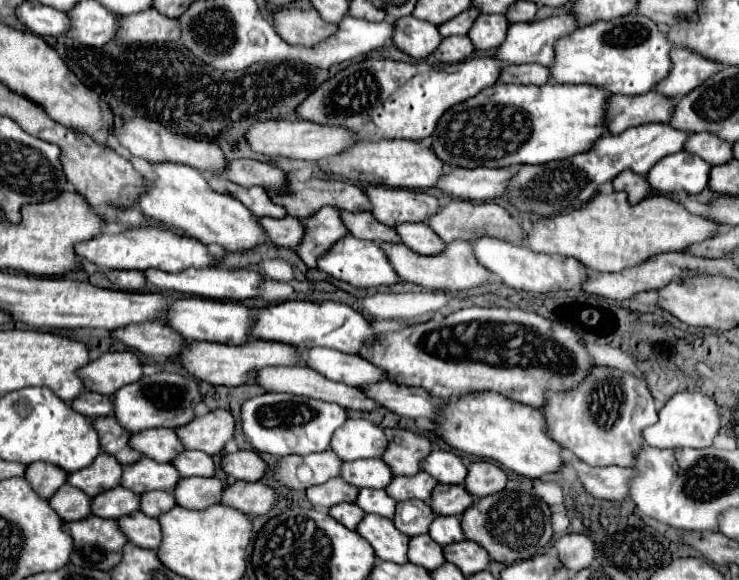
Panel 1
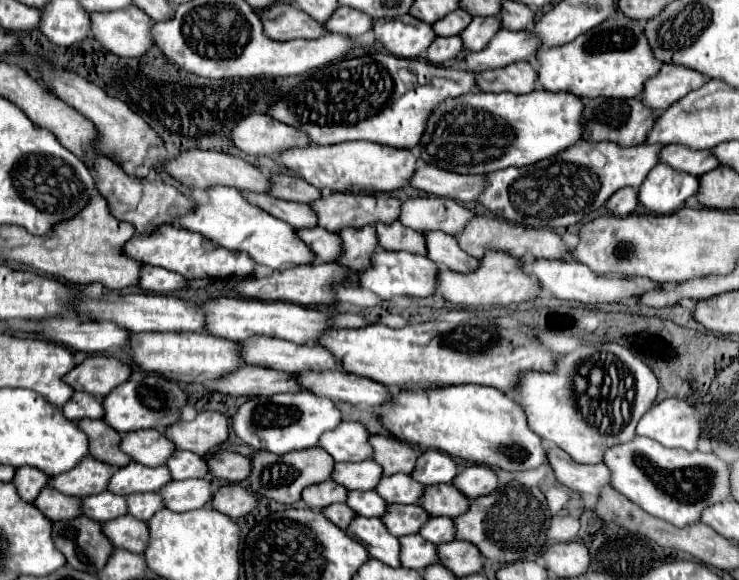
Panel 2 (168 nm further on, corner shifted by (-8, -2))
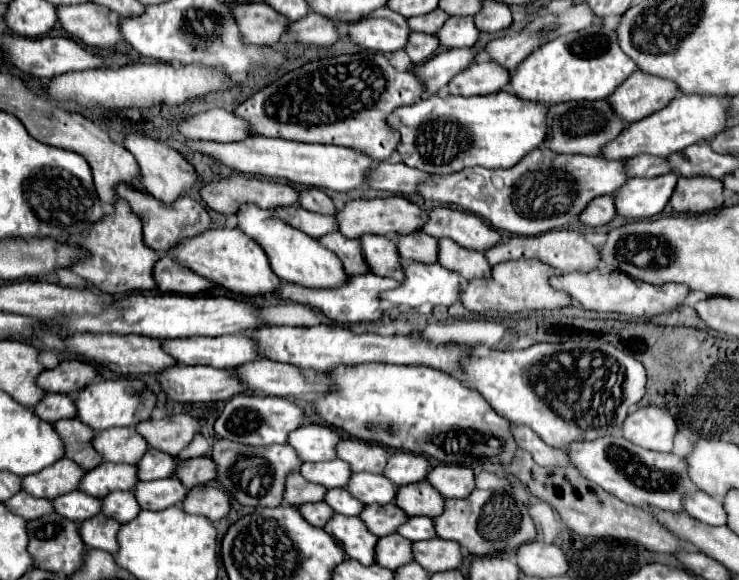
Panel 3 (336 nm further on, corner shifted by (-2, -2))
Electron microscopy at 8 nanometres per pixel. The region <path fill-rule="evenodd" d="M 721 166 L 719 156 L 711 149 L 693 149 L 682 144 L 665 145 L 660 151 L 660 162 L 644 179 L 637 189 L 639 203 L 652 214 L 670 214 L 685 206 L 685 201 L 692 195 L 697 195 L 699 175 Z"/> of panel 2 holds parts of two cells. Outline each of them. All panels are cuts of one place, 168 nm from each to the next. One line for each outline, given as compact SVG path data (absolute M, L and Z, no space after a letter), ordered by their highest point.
M682 144L665 145L660 151L660 162L692 175L704 175L721 166L719 156L711 149L693 149Z
M659 162L637 189L639 203L652 214L670 214L685 206L685 201L697 195L699 176L679 171Z

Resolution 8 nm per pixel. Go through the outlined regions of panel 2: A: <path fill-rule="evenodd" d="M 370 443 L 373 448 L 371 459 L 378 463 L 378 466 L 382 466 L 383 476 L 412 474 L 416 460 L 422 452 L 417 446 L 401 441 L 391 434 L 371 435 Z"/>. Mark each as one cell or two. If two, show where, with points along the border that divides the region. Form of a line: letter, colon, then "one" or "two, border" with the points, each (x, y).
A: one

